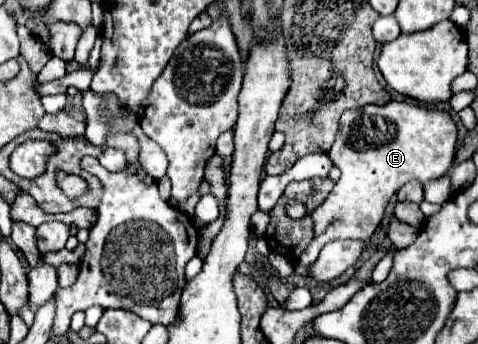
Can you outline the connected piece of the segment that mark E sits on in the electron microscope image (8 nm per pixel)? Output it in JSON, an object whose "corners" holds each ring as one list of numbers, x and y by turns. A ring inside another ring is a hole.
{"corners":[[389,101,387,105,365,105,355,111,345,111,339,119,339,131,335,137,333,147,327,151,329,159,341,169,341,179,335,183,329,197,311,211,311,219,315,225,315,237,309,243,309,247,301,253,299,265,295,267,299,273,305,273,307,265,313,263,319,255,319,249,323,249,325,243,335,239,361,239,369,241,373,231,379,227,387,203,393,199,393,195,413,179,419,179,421,183,427,183,431,179,443,177,453,161,455,161,455,149,457,149,457,129,455,121,445,111,427,111,423,107,415,107,401,101]]}

